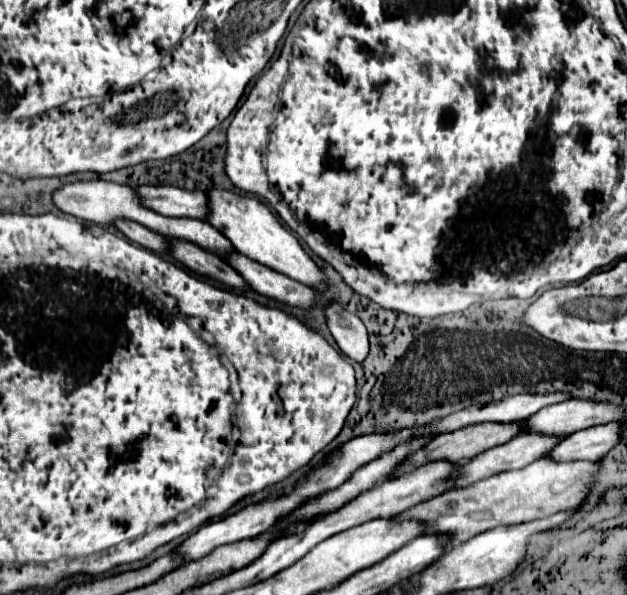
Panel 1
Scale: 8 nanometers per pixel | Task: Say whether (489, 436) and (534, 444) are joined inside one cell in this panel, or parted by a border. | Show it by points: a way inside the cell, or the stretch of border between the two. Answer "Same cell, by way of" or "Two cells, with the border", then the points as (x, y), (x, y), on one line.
Two cells, with the border (464, 463), (467, 460), (473, 459), (478, 453), (510, 442), (510, 439), (521, 434)

